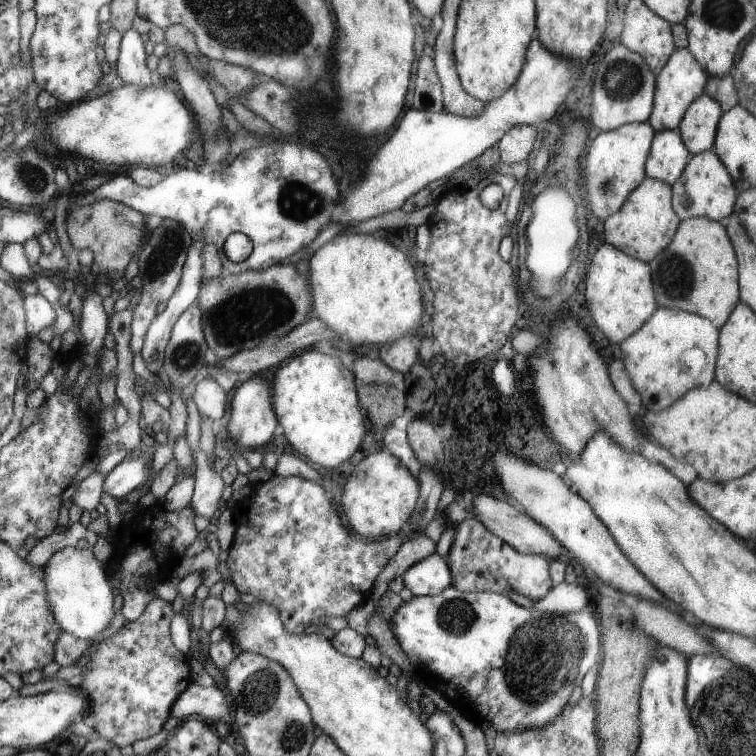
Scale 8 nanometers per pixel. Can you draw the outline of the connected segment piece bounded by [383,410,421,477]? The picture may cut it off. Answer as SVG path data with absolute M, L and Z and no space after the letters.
M405 411L386 428L386 434L383 438L385 451L397 456L403 464L418 477L420 474L421 462L416 458L414 449L410 446L407 436L407 426L411 420L410 412Z

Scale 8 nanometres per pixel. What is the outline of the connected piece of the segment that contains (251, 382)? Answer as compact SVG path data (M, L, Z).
M252 377L243 382L232 398L230 422L226 426L229 438L234 439L239 451L242 451L243 448L254 450L272 440L276 426L278 426L278 422L276 422L276 416L274 416L274 406L272 406L272 400L270 400L268 386L258 377Z

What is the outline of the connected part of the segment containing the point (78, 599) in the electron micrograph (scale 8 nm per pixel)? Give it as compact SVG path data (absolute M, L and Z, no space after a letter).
M74 545L54 550L45 568L46 589L54 617L61 628L79 640L92 642L112 623L114 592L108 584L108 574L91 548L78 550Z

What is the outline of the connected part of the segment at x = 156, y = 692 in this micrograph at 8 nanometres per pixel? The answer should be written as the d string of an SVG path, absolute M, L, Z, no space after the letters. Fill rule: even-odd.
M154 598L146 607L144 614L138 620L126 621L111 640L96 647L91 646L87 651L93 652L92 659L85 668L85 676L71 686L72 690L86 693L91 701L90 715L94 717L96 725L93 727L97 736L116 744L119 748L130 750L137 740L147 739L158 734L162 724L168 720L170 706L173 706L181 693L191 684L190 666L186 664L186 657L174 647L170 639L170 626L173 616L172 603Z

